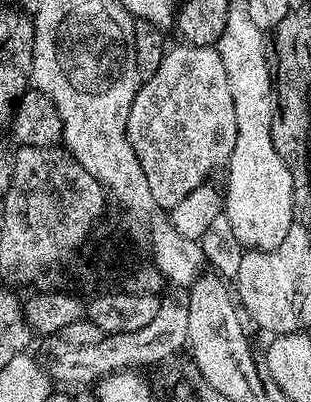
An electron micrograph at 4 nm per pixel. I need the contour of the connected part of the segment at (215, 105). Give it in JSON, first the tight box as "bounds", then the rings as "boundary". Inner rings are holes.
{"bounds":[127,43,237,205],"boundary":[[[179,43],[179,46],[168,48],[167,53],[161,59],[161,67],[157,67],[157,71],[153,74],[153,76],[146,78],[140,84],[139,90],[137,91],[137,95],[133,99],[133,103],[129,107],[129,123],[127,124],[127,138],[129,139],[129,143],[133,147],[133,151],[141,165],[145,165],[145,167],[141,167],[144,171],[149,171],[149,175],[155,175],[155,181],[161,181],[161,185],[171,185],[173,187],[173,191],[171,193],[167,193],[167,197],[161,197],[161,199],[167,199],[167,201],[172,201],[174,205],[177,203],[181,203],[181,199],[185,199],[185,195],[189,195],[189,191],[193,191],[197,187],[201,187],[202,185],[208,184],[211,172],[214,171],[215,168],[226,166],[228,159],[231,157],[231,152],[233,151],[233,147],[235,146],[235,140],[237,139],[237,115],[233,115],[233,91],[229,91],[229,75],[225,75],[225,63],[221,63],[221,55],[219,54],[218,48],[209,47],[209,46],[193,46],[186,43]]]}

